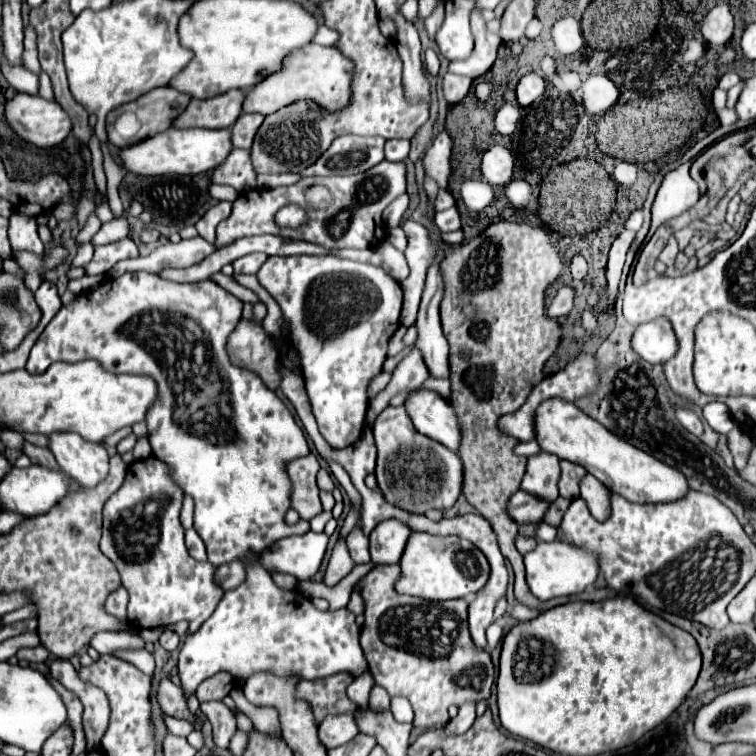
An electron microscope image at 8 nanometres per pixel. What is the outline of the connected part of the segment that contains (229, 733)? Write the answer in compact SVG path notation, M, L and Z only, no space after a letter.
M220 701L202 703L200 709L204 711L204 715L208 717L208 721L214 727L214 743L216 743L216 747L228 747L230 739L238 731L236 719L234 719L232 711L224 703L220 703Z

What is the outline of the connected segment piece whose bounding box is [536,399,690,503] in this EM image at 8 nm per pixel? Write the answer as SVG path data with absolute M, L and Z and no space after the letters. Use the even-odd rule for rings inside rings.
M548 399L538 407L536 441L540 443L542 451L582 465L606 489L622 495L632 503L672 503L684 499L686 491L690 491L688 479L678 469L672 469L652 455L646 455L634 445L618 439L598 421L582 413L574 403L566 403L562 399Z

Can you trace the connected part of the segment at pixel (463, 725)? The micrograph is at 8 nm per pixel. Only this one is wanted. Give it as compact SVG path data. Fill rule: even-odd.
M466 703L460 707L458 715L454 719L450 719L446 725L444 725L444 737L450 737L450 735L462 735L466 733L472 723L476 719L476 713L474 713L474 703Z

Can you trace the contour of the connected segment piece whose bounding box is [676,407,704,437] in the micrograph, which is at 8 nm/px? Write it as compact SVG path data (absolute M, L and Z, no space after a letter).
M686 407L678 409L678 411L676 411L676 417L678 417L678 421L682 423L682 427L688 429L692 435L696 435L696 437L702 437L702 435L704 435L704 425L702 425L702 421L700 421L690 409L686 409Z

